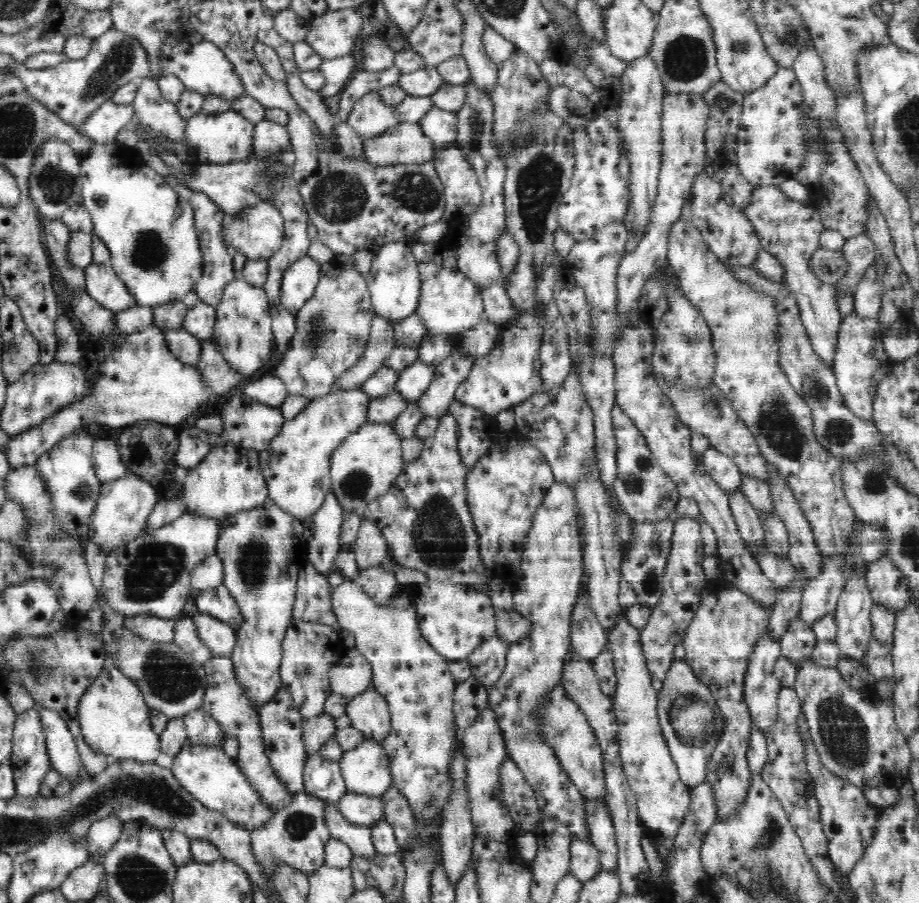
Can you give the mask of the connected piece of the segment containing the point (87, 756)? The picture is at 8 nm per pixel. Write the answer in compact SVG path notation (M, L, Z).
M67 631L64 635L54 636L50 640L20 640L16 645L4 645L5 654L12 668L12 677L28 687L36 704L53 710L66 722L70 733L75 738L80 761L91 776L102 772L108 763L108 756L96 752L92 745L86 743L81 724L80 704L86 692L94 686L106 667L108 653L105 646L95 638Z

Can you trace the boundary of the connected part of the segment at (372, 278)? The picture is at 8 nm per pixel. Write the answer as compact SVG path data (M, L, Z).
M406 241L389 243L373 256L370 274L365 281L375 316L382 316L396 323L417 314L422 285L418 265L410 251L410 244Z

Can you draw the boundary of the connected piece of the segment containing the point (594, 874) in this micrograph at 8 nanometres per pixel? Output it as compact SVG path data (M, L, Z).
M573 838L571 844L571 875L583 885L598 878L603 872L600 855L591 842L579 842Z

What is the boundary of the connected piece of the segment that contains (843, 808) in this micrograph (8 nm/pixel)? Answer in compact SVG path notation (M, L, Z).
M800 714L800 721L796 724L800 727L800 732L803 732L803 736L809 740L808 746L806 746L806 755L808 755L808 770L812 773L812 779L814 779L814 785L816 785L816 797L820 801L820 809L822 809L822 823L824 823L824 832L828 839L828 848L830 849L831 862L834 864L836 871L838 871L843 878L848 878L852 872L861 864L862 858L866 856L866 852L870 850L872 842L876 840L878 832L880 832L880 816L882 816L882 810L884 808L872 804L868 798L864 795L864 792L851 784L845 784L841 782L839 778L829 774L823 766L821 766L815 748L810 741L810 735L808 735L808 726L804 721L804 715Z

